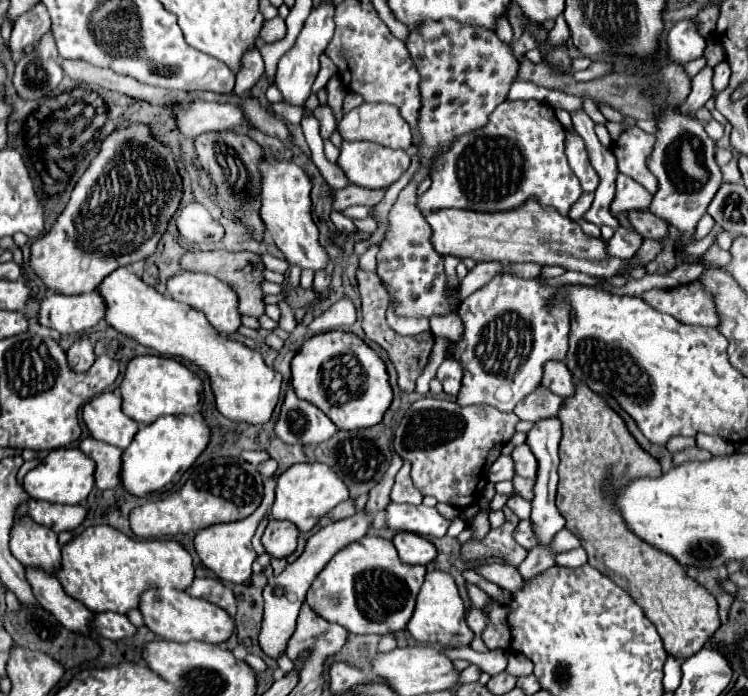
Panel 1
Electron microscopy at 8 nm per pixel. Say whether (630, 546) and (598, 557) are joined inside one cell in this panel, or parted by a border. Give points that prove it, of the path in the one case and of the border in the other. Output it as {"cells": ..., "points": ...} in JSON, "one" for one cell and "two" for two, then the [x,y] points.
{"cells":"one","points":[[612,542]]}

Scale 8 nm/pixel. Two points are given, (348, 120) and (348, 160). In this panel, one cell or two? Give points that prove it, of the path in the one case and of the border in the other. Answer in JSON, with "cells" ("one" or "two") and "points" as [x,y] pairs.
{"cells":"two","points":[[343,139],[347,141],[369,140],[371,141],[371,143],[383,144],[388,148],[410,151]]}

